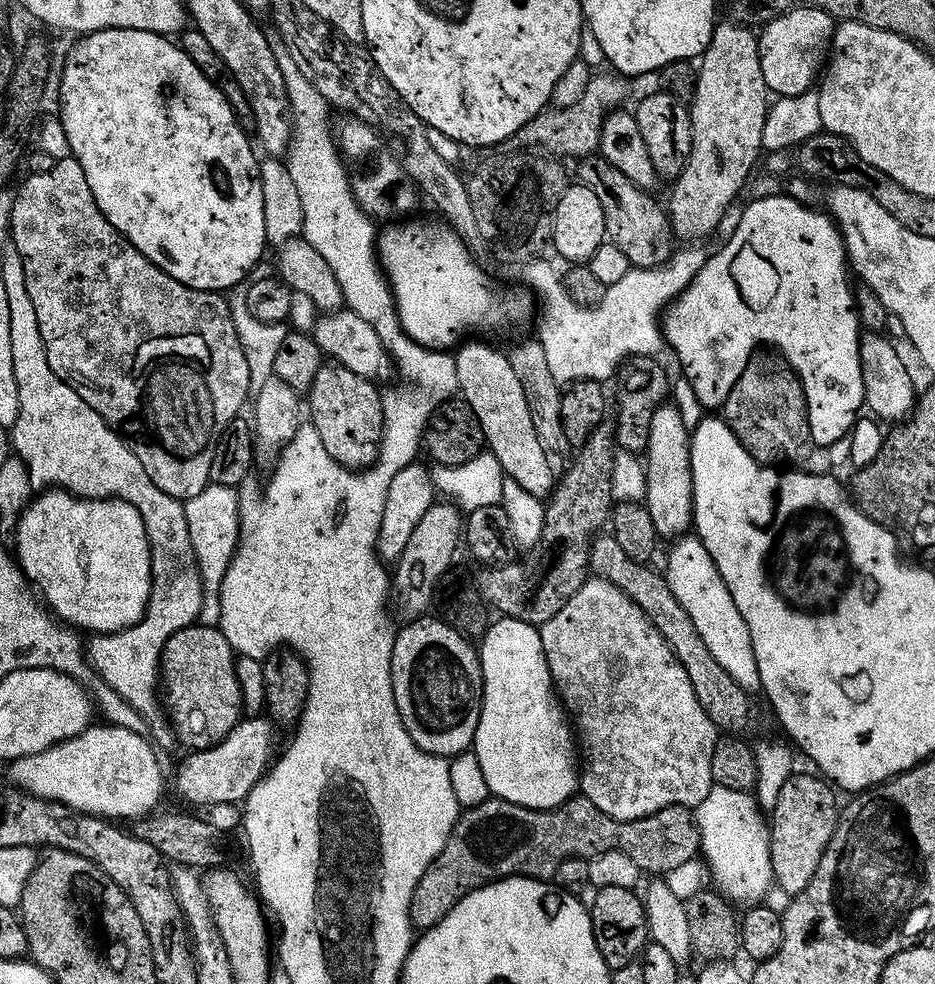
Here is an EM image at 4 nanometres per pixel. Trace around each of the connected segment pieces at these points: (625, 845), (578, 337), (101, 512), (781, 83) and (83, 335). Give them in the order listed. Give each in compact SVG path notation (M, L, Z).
M581 794L571 796L565 804L559 804L557 808L523 808L505 800L489 798L478 806L461 811L452 833L448 835L446 846L442 846L438 858L434 858L432 865L422 874L410 902L413 929L432 928L442 918L446 918L449 910L475 888L492 884L506 876L528 876L532 880L548 882L555 877L562 862L568 859L590 861L593 856L606 854L607 851L621 851L626 854L644 874L676 872L683 864L697 859L700 851L700 835L693 809L670 805L641 820L616 821L598 810L593 802Z
M700 246L681 248L684 248L681 252L680 249L673 251L667 262L654 268L631 267L618 282L605 287L602 302L589 308L578 306L569 298L558 272L556 276L546 261L533 258L519 265L523 283L533 293L540 292L544 299L544 321L540 324L538 339L546 354L546 366L557 382L608 382L619 373L621 364L629 356L655 357L656 351L665 347L658 317L683 292L698 270L702 270L706 259L706 252Z
M53 486L29 500L14 529L15 536L14 557L20 571L38 592L40 587L39 595L61 621L85 628L88 634L107 634L134 626L143 618L152 589L152 551L142 514L130 502L86 500Z
M795 8L763 25L758 39L762 78L769 93L781 97L800 96L809 91L817 83L818 73L829 59L833 29L832 16L817 8Z
M58 160L46 174L28 174L24 178L24 185L15 189L12 199L10 244L22 258L26 290L30 293L30 303L34 305L34 314L38 317L38 330L42 330L42 346L46 346L46 362L50 362L50 370L58 374L58 378L62 378L70 390L77 392L82 402L86 402L115 432L119 432L128 441L128 447L138 462L142 462L142 470L146 470L150 482L154 482L158 490L181 502L194 498L210 483L210 458L214 458L212 447L216 445L216 439L222 430L226 430L231 420L241 415L240 407L249 403L250 389L253 387L250 382L250 366L246 366L246 354L232 321L229 301L223 300L220 292L198 290L170 278L170 274L143 256L104 217L102 210L98 210L98 202L94 202L94 194L90 194L90 185L86 183L86 174L82 174L82 166L78 166L76 160Z

